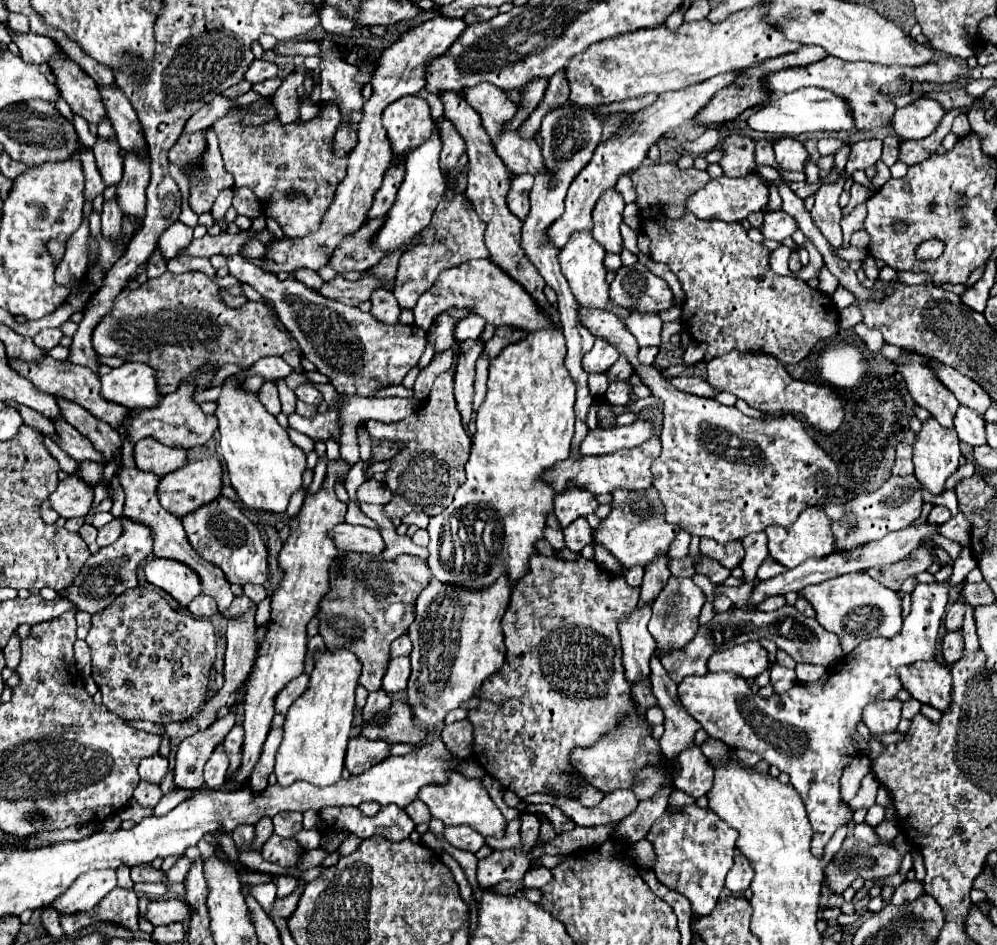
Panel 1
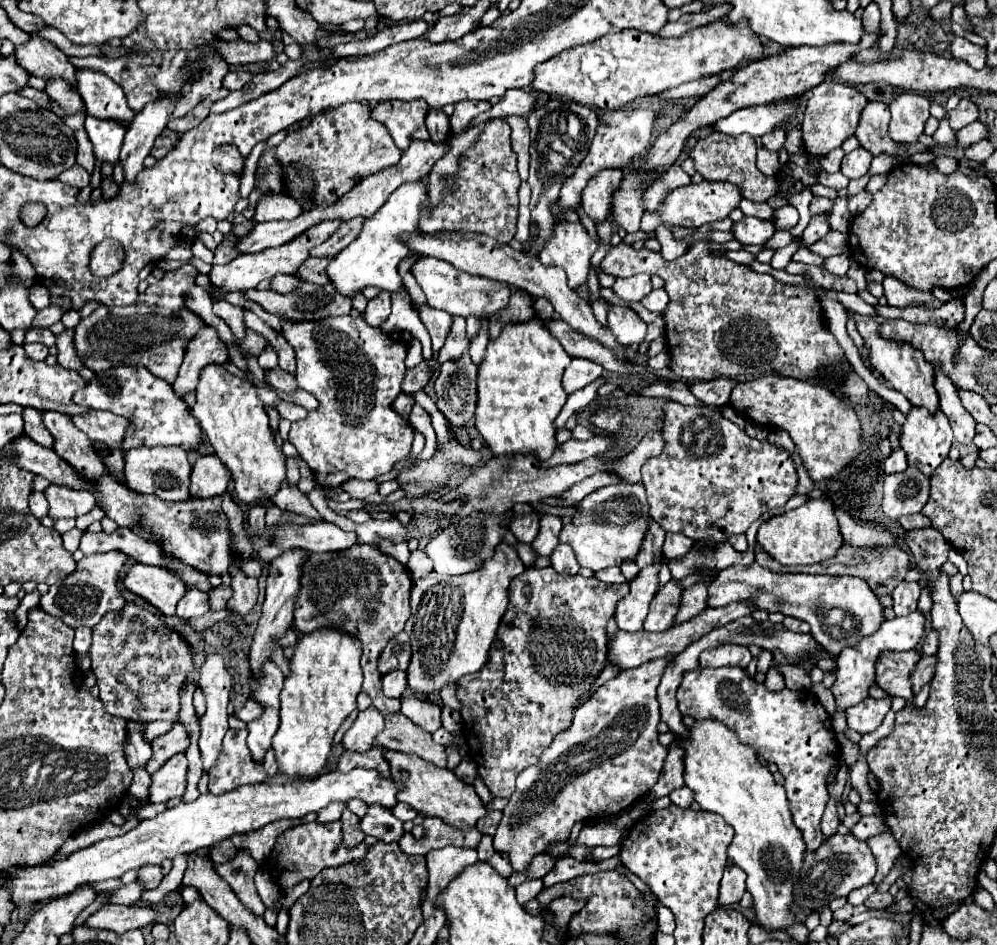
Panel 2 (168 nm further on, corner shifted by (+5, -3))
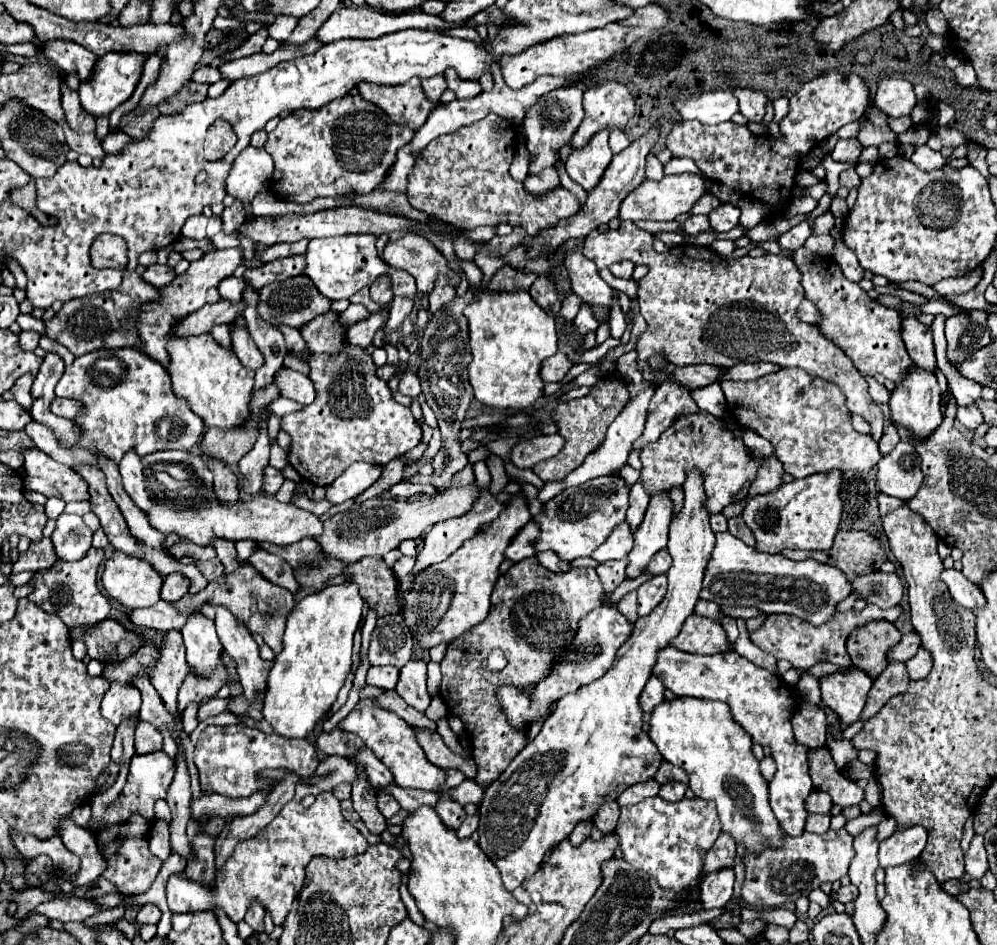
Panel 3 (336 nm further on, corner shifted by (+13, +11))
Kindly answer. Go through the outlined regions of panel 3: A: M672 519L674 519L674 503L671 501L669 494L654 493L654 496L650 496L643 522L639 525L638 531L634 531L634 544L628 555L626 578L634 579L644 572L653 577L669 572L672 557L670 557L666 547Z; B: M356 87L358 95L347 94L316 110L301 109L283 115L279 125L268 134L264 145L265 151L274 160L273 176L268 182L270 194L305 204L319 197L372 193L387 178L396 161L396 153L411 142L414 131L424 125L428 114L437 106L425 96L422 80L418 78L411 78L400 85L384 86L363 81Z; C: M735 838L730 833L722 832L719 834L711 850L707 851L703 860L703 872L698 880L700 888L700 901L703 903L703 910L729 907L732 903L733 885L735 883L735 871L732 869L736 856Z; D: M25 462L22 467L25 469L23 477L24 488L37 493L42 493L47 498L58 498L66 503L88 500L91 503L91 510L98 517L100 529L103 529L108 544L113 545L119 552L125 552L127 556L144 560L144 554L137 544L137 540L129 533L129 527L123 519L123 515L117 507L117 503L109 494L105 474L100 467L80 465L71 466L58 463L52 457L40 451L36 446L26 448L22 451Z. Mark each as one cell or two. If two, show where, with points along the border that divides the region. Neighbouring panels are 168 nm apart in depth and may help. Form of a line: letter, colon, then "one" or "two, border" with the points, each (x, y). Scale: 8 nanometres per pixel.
A: two, border (665, 548), (659, 550), (650, 559), (644, 571)
B: two, border (358, 95), (376, 104), (395, 123), (408, 126), (413, 132)
C: two, border (731, 868), (720, 868), (709, 872), (701, 880), (700, 885)
D: two, border (73, 468), (84, 478), (88, 485), (88, 500)

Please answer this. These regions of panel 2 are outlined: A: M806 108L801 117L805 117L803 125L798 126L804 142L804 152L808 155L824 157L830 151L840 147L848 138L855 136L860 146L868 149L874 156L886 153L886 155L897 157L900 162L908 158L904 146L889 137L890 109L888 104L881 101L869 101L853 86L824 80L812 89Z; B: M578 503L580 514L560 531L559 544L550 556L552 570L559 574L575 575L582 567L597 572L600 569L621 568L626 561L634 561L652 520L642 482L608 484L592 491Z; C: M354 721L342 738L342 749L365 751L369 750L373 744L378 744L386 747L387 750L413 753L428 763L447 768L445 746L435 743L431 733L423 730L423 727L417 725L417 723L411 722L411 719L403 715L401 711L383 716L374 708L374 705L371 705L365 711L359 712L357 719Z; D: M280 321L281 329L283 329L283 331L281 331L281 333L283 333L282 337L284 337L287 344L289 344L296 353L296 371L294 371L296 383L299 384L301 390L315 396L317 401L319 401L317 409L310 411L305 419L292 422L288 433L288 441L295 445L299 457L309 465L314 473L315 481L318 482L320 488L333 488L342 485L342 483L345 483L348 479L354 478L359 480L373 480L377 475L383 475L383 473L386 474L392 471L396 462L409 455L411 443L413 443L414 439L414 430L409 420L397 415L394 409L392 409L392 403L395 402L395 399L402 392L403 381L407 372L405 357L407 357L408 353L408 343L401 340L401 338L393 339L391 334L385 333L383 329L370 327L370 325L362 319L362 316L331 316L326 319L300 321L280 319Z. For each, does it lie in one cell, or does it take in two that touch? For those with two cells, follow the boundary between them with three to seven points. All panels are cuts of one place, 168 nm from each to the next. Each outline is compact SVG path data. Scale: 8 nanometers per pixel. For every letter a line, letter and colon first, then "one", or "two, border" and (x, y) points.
A: two, border (868, 100), (862, 107), (860, 117), (854, 128), (854, 135)
B: two, border (559, 544), (565, 542), (571, 548), (575, 555), (575, 560), (580, 567)
C: two, border (384, 716), (384, 726), (374, 738), (375, 743)
D: one

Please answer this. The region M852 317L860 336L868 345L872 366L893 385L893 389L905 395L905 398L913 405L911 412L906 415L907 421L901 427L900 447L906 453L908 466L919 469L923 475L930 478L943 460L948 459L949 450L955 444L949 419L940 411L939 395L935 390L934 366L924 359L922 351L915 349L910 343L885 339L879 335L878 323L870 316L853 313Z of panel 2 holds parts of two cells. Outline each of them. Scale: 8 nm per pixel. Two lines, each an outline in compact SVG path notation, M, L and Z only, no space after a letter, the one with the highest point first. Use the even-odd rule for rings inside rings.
M853 313L852 317L860 336L868 345L872 366L893 385L893 389L905 395L905 398L915 407L927 409L932 414L939 411L939 395L935 390L935 369L924 359L923 352L915 349L910 343L883 338L882 335L879 335L877 321L871 319L870 316Z
M915 406L906 417L907 421L901 427L900 447L906 453L908 466L919 469L923 475L930 478L943 460L948 459L949 450L955 444L951 424L942 411L939 410L932 414L927 409Z

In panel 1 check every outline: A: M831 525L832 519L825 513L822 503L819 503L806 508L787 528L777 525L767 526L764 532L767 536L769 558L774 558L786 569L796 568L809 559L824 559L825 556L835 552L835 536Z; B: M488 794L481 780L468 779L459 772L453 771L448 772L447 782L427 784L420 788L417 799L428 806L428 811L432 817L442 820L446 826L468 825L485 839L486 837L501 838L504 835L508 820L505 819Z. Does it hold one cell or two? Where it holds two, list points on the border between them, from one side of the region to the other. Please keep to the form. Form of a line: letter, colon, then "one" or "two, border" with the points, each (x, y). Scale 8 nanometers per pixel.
A: one
B: one

